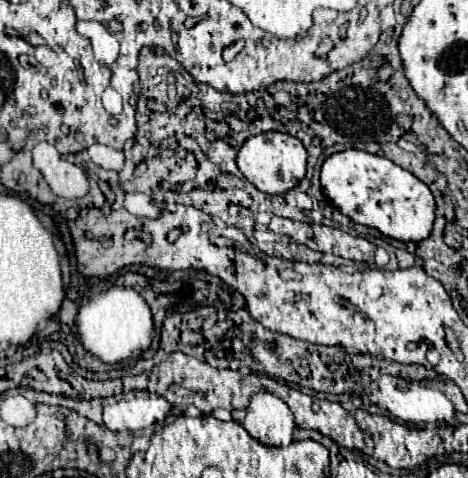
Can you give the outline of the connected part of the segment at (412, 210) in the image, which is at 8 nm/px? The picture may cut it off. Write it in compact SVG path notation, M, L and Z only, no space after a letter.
M346 149L330 155L320 169L320 183L336 209L354 223L374 227L396 241L422 241L430 235L434 223L434 197L430 189L410 171L394 165L390 159L358 149Z

